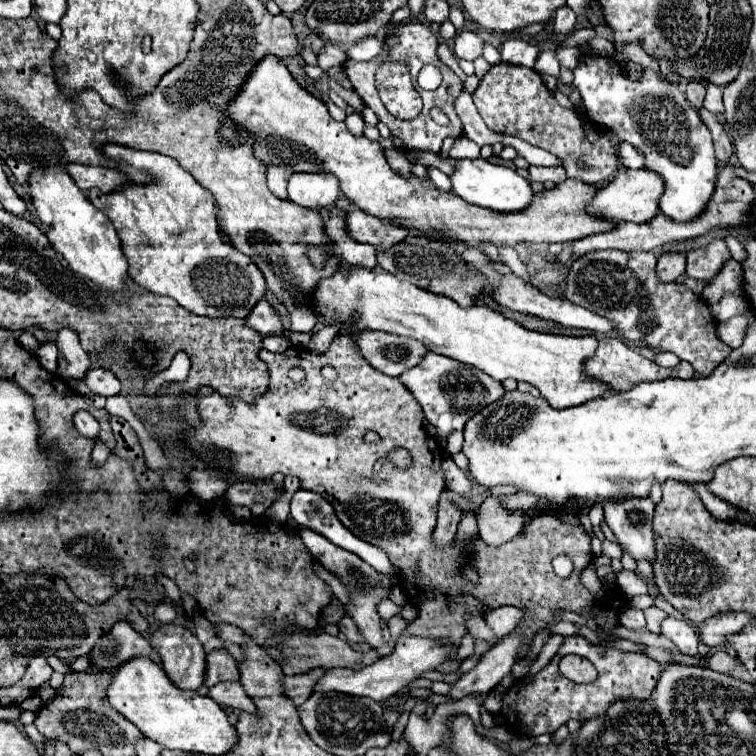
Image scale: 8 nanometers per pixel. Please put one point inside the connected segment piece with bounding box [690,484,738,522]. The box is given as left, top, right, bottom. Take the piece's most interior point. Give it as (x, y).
(722, 511)

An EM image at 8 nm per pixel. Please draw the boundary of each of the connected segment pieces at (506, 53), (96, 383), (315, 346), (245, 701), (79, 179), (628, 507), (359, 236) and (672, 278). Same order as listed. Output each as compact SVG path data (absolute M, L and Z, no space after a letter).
M512 38L512 40L504 42L504 46L502 46L502 62L506 62L506 64L510 62L510 64L532 68L538 54L540 54L540 50L522 38Z
M90 368L82 382L92 394L98 396L114 396L120 392L120 380L110 370L104 368Z
M338 324L325 326L323 329L313 334L307 347L308 350L316 353L326 352L333 338L338 335L340 330L346 330L346 328L348 328L348 326L338 326Z
M220 682L212 688L208 688L208 696L216 704L224 704L224 706L244 710L244 712L254 712L254 702L242 690L240 682Z
M68 164L64 166L68 174L72 174L72 180L80 190L98 188L102 192L112 192L120 184L126 182L126 178L114 170L114 168L102 168L102 166L86 166L86 164Z
M630 498L620 502L604 502L606 524L614 532L624 550L638 560L656 560L652 516L654 504L650 498Z
M352 208L350 212L346 212L346 232L354 240L370 242L382 250L408 236L408 232L402 226L396 226L392 222L384 222L376 216L366 214L360 208Z
M664 252L658 258L656 274L662 282L676 282L686 268L686 254L682 252Z

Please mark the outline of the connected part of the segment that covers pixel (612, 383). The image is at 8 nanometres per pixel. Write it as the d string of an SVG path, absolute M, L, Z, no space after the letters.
M600 338L596 354L584 362L584 374L594 378L594 380L600 380L602 384L606 384L614 392L624 392L638 382L654 382L660 378L662 380L664 378L684 378L684 380L692 378L694 368L688 362L680 362L674 368L662 368L662 374L660 374L660 366L656 362L652 362L652 360L640 356L638 352L630 350L620 338Z

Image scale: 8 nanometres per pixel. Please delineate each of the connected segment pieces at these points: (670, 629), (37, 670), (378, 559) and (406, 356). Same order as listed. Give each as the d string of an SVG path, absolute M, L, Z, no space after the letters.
M666 618L662 622L662 634L666 638L670 638L682 654L698 654L696 648L698 648L700 640L698 640L690 622L676 620L676 618Z
M34 658L30 662L30 666L28 666L26 678L28 678L30 684L34 684L32 688L38 688L38 686L42 686L50 678L50 674L52 674L52 668L48 666L48 662L44 662L42 658Z
M298 490L298 492L294 494L294 498L292 498L292 504L290 504L290 516L294 518L296 524L300 524L300 526L304 526L304 528L310 528L310 530L314 530L314 532L320 532L320 534L322 534L324 538L328 538L332 544L338 544L340 548L358 554L358 556L360 556L364 562L368 562L374 570L390 576L392 580L400 580L400 574L392 568L392 562L388 560L388 554L386 554L382 548L376 548L376 546L360 540L360 538L354 536L348 528L344 528L344 524L342 524L342 522L338 520L338 516L334 514L334 508L332 508L322 496L314 494L314 492L308 492L308 490Z
M348 332L356 340L356 348L364 360L386 376L400 376L400 372L416 366L426 354L424 344L412 338L400 338L384 332Z

